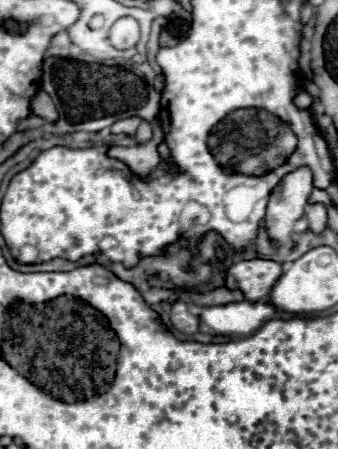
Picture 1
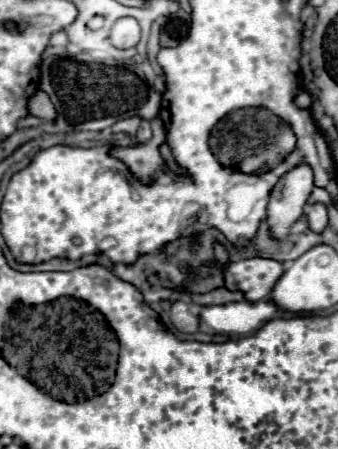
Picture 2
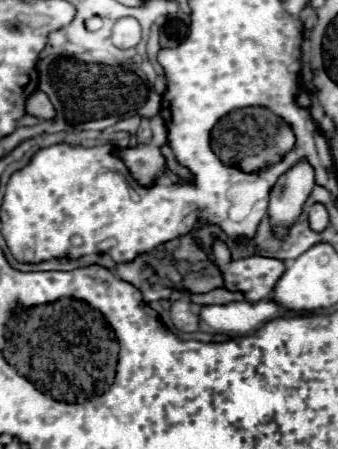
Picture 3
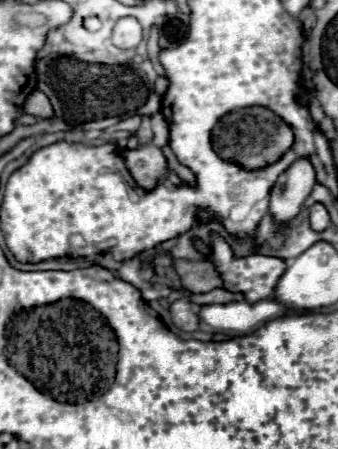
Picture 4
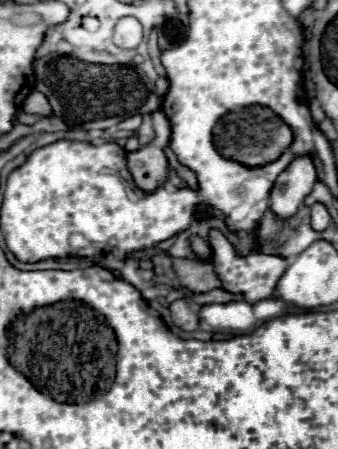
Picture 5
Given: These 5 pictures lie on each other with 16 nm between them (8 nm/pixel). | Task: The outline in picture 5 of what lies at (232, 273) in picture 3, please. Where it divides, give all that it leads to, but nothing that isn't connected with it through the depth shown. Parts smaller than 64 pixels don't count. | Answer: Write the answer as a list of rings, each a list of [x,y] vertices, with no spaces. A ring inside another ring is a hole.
[[[216,230],[210,232],[210,248],[212,248],[212,264],[222,280],[222,288],[228,292],[234,292],[234,294],[244,294],[244,300],[250,304],[270,298],[274,294],[276,282],[280,280],[280,276],[284,274],[284,270],[288,266],[288,262],[280,256],[266,256],[266,254],[258,254],[258,252],[252,252],[252,254],[240,258],[234,254],[232,244]]]

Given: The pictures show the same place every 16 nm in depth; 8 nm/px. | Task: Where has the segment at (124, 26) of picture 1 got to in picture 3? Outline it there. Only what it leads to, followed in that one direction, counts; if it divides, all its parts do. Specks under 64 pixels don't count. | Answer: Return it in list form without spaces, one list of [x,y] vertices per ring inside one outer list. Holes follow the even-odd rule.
[[[120,18],[112,28],[112,44],[116,48],[134,48],[140,42],[140,24],[136,18]]]

